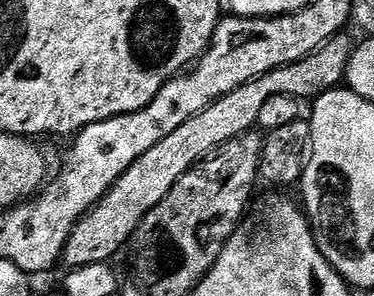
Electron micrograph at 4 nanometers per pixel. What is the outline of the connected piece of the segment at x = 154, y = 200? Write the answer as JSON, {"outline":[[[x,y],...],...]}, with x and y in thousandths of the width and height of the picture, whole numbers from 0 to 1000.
{"outline":[[[933,115],[888,122],[872,149],[853,155],[853,169],[821,182],[821,196],[810,196],[786,216],[725,236],[714,250],[703,250],[693,264],[682,264],[671,277],[618,304],[618,318],[607,318],[596,331],[556,351],[540,378],[521,385],[521,399],[500,399],[500,412],[489,412],[489,426],[479,426],[479,439],[468,439],[460,453],[447,453],[447,466],[436,466],[436,480],[414,480],[414,493],[404,493],[404,507],[393,507],[393,520],[382,520],[382,534],[364,541],[294,628],[291,652],[254,699],[241,703],[235,723],[206,747],[195,784],[174,821],[168,892],[176,892],[176,909],[193,912],[299,882],[299,865],[332,824],[337,834],[353,814],[369,764],[377,760],[377,743],[393,723],[404,723],[404,709],[414,709],[414,696],[425,696],[425,682],[436,682],[436,669],[447,669],[447,655],[457,655],[457,628],[468,628],[468,615],[479,615],[479,601],[489,601],[489,588],[500,588],[500,574],[511,574],[524,554],[537,551],[540,534],[575,510],[586,493],[596,493],[596,480],[607,480],[631,459],[647,459],[652,446],[674,446],[687,432],[693,368],[714,348],[714,331],[727,324],[786,324],[791,338],[826,345],[850,324],[861,324],[869,311],[882,311],[888,297],[904,294],[922,267],[922,240],[939,209],[939,182],[947,159],[949,135],[941,135]]]}

